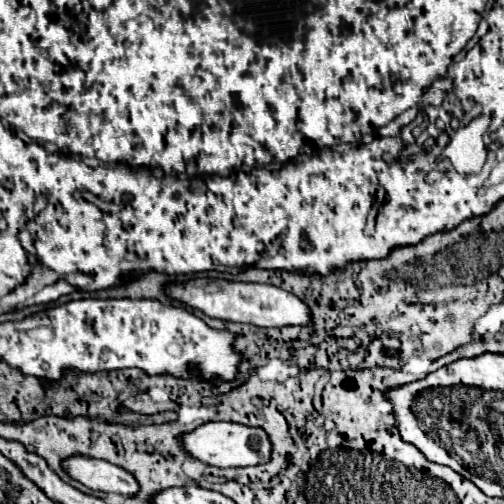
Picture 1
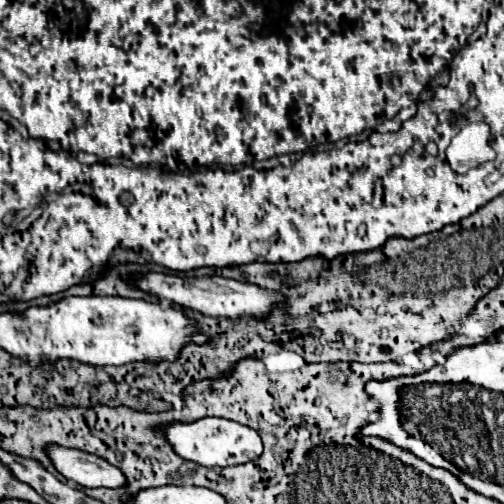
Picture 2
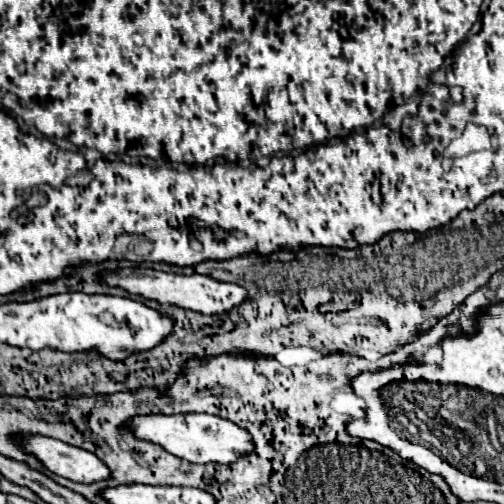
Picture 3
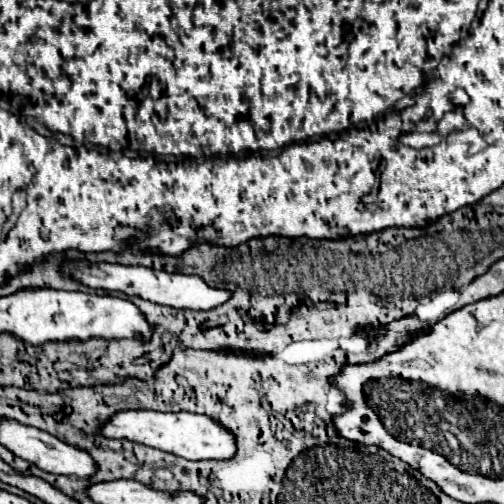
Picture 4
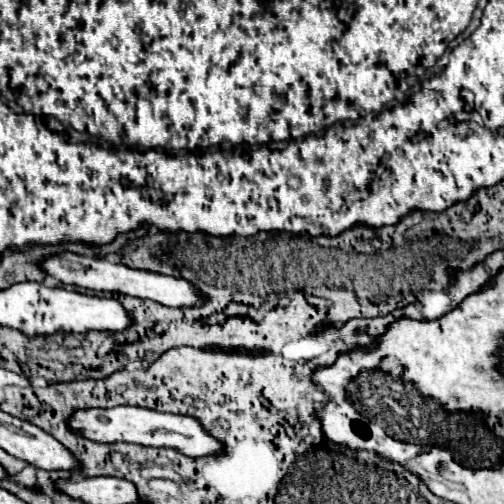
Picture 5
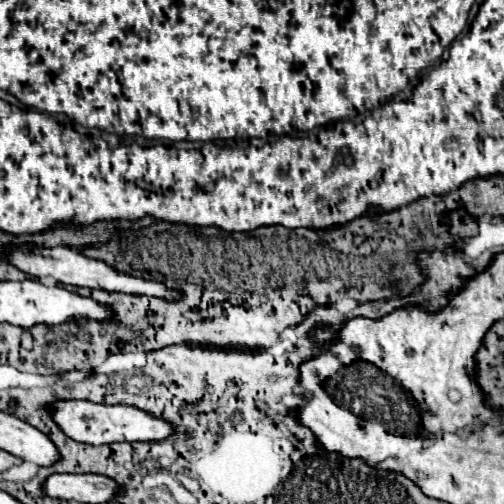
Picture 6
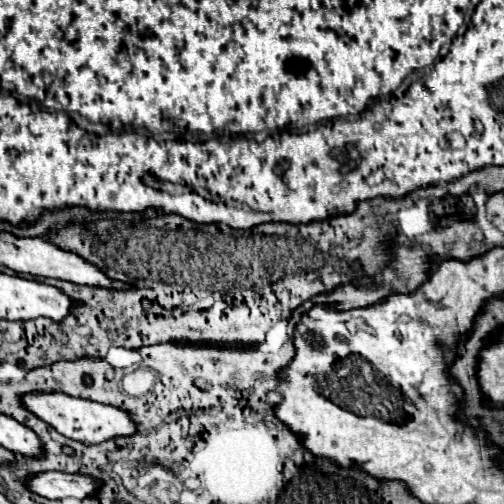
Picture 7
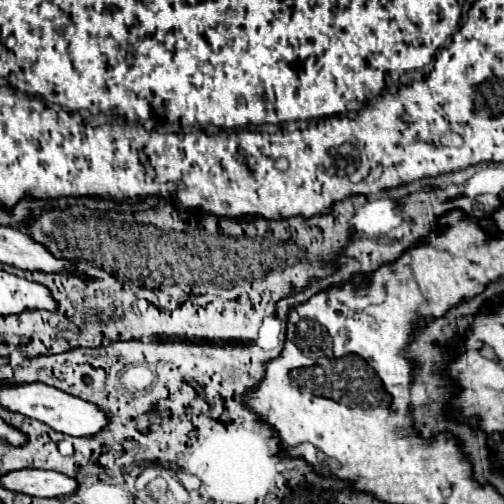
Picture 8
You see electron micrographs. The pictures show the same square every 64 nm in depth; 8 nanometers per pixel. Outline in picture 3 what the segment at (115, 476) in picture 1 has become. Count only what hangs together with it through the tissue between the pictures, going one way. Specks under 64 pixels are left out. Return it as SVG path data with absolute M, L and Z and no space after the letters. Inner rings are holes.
M22 436L22 448L34 454L50 472L74 482L110 480L110 468L92 452L46 436Z

